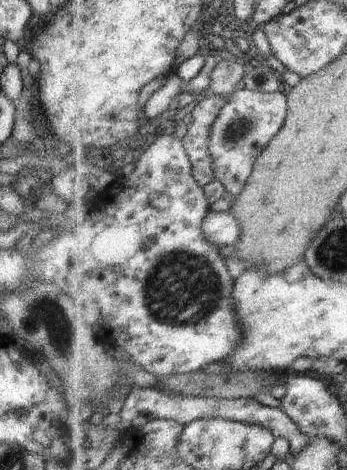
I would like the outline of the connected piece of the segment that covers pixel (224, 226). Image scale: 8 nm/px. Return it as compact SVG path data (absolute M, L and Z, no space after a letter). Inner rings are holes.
M230 211L210 212L203 224L203 232L211 244L219 246L234 246L239 242L241 228L237 224L237 218Z

